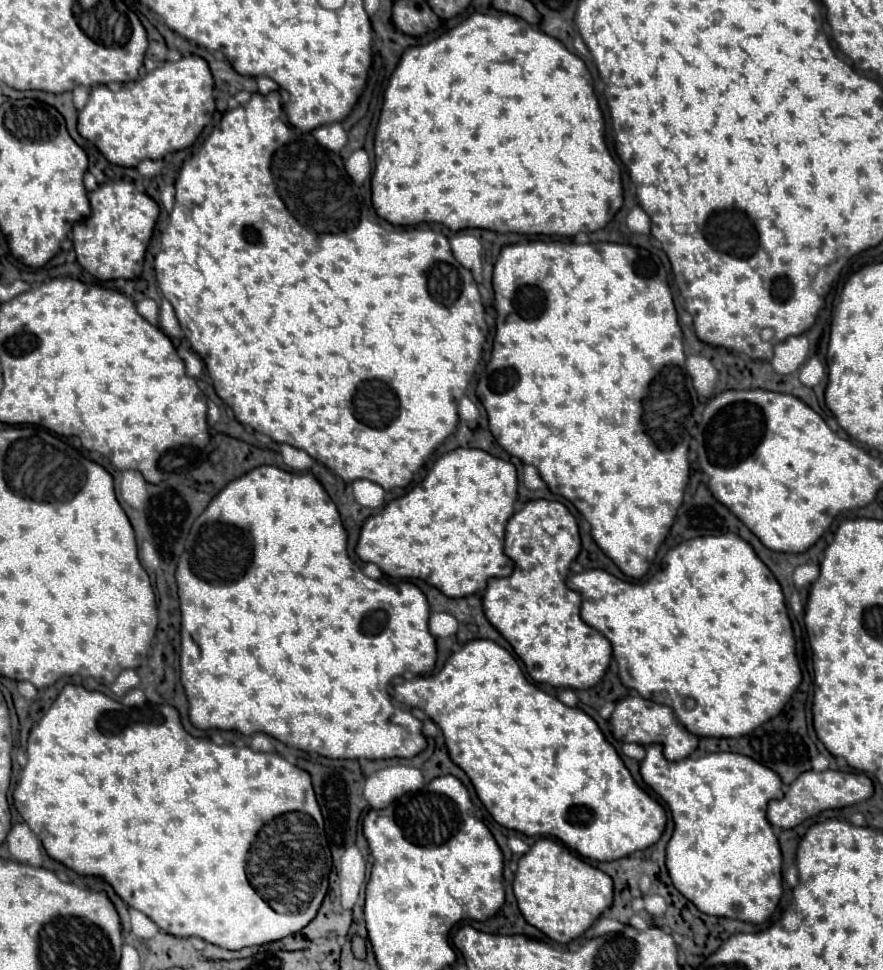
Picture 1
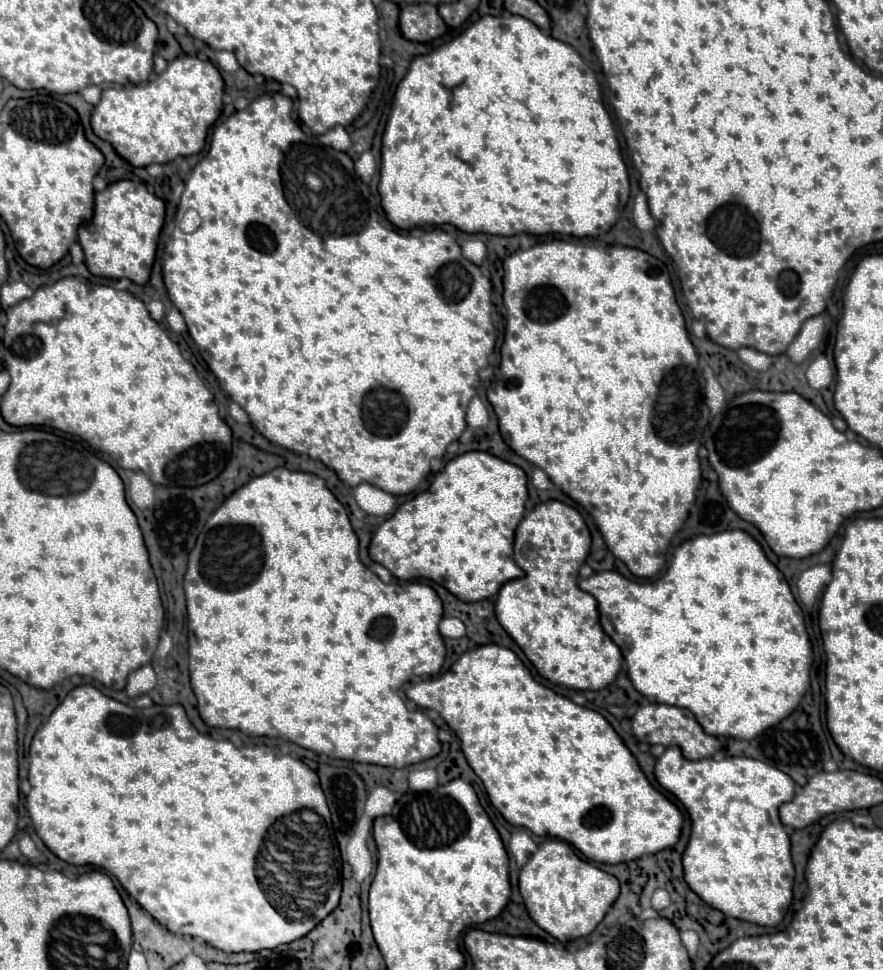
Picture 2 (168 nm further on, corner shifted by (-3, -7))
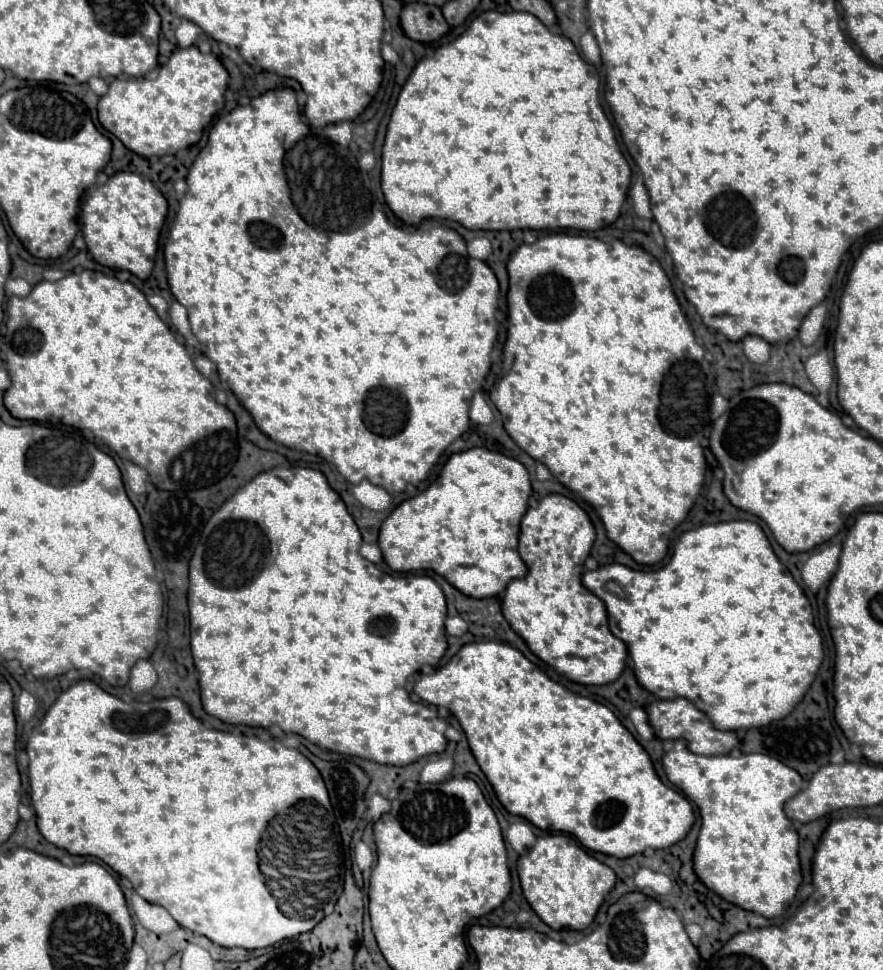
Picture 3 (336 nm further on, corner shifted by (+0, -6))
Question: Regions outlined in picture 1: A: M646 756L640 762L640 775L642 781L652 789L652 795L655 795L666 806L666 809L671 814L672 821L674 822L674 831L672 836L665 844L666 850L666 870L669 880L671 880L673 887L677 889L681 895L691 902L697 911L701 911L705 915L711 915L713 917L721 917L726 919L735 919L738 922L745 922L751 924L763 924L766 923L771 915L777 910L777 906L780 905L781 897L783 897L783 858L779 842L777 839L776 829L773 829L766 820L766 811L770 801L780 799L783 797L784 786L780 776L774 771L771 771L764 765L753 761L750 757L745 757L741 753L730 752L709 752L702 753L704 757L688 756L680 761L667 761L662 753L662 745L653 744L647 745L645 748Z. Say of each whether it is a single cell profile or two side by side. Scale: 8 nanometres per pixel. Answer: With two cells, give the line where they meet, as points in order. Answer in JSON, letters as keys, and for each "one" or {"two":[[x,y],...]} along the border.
{"A":"one"}

